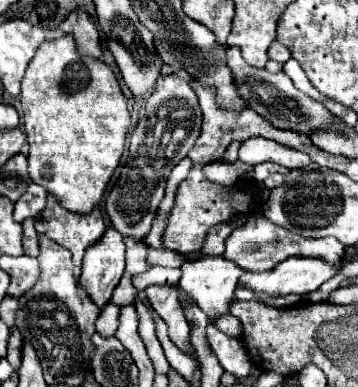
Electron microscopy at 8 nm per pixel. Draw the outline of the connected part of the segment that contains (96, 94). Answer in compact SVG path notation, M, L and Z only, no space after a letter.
M70 35L44 41L40 49L36 49L34 59L28 63L22 79L20 103L30 145L30 179L52 193L64 209L72 213L90 213L102 199L106 185L120 163L130 127L130 113L114 71L100 59L80 57L80 53L76 53L76 41L72 41Z

